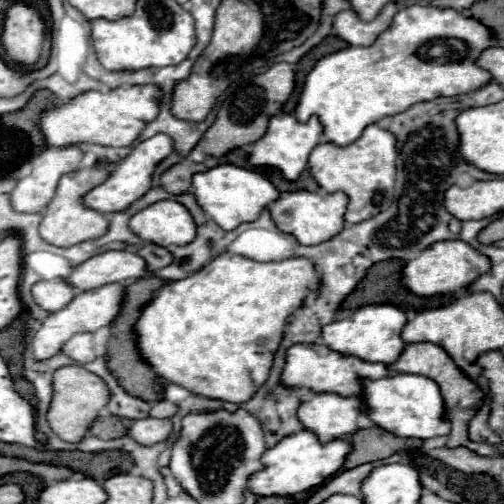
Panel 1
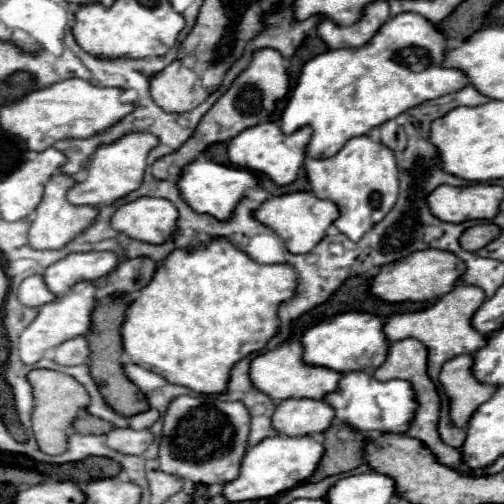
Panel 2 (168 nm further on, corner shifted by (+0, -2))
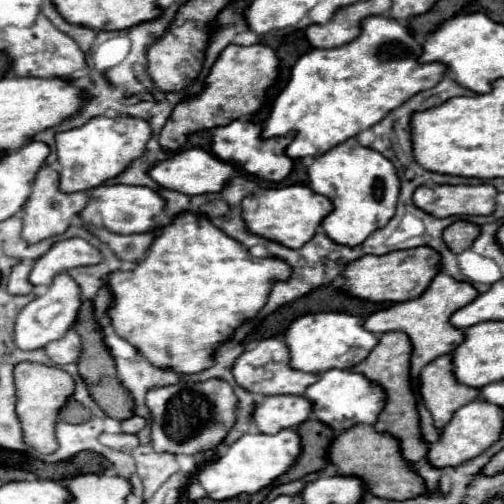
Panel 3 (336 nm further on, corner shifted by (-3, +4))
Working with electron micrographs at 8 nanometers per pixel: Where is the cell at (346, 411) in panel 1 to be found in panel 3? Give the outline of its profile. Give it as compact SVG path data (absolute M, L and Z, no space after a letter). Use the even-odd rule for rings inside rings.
M267 396L253 408L253 424L263 434L275 434L283 428L295 428L311 414L303 396Z

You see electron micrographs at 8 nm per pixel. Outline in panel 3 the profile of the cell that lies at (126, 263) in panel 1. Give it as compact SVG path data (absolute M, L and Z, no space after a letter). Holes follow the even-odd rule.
M83 238L59 240L41 258L35 260L33 270L29 274L29 282L33 286L39 284L47 286L47 282L51 282L51 278L55 278L55 274L59 272L99 262L101 262L101 252L91 244L87 244Z

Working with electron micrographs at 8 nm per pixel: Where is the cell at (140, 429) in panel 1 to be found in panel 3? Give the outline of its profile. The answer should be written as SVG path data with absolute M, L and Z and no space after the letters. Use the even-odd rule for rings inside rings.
M101 434L99 440L101 440L101 444L109 446L113 450L121 450L121 452L129 452L139 446L137 436L133 436L133 434Z

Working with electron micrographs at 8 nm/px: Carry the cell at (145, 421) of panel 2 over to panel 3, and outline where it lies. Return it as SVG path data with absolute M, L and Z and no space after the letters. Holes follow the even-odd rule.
M133 416L133 418L129 418L129 420L123 420L123 422L121 422L121 432L125 432L125 434L137 434L145 424L147 424L147 420L145 420L145 418Z

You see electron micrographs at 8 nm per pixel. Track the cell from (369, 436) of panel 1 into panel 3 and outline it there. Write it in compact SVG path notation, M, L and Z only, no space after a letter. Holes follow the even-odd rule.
M309 418L307 422L299 424L295 432L301 438L301 454L297 462L283 476L279 476L273 484L285 484L285 482L299 480L327 466L327 462L323 462L323 450L327 450L327 442L331 442L333 430L323 426L321 422L315 422L315 418Z

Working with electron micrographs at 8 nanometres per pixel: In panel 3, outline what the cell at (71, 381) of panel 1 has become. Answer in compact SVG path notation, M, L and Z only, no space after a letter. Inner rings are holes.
M19 362L13 368L13 376L15 376L15 388L17 388L15 414L19 418L25 444L29 444L41 454L55 452L55 446L57 446L55 422L59 420L61 406L73 394L73 388L75 388L73 378L57 366L45 366L45 364L35 364L35 362Z

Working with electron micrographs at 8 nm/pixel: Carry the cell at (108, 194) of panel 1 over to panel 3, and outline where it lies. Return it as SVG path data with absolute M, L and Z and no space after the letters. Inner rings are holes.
M95 116L87 124L55 134L57 160L59 160L59 190L79 192L103 184L115 174L121 174L135 158L145 152L147 138L151 138L151 128L145 120L133 116Z

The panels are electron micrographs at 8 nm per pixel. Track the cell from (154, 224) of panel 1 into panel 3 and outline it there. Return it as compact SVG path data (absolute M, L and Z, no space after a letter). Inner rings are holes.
M101 184L101 186L87 190L87 194L89 194L89 202L79 212L79 216L85 224L91 224L93 220L97 220L97 212L99 212L101 224L115 234L147 232L159 224L155 220L155 216L159 216L163 210L163 198L159 198L159 194L155 194L155 190L149 190L145 186L125 186L125 184L107 186L107 184Z

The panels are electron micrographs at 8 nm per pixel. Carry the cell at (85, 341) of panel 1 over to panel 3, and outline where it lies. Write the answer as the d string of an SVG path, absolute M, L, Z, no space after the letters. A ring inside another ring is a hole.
M69 328L63 338L47 344L45 352L59 366L77 362L79 360L79 334L75 334L75 330Z

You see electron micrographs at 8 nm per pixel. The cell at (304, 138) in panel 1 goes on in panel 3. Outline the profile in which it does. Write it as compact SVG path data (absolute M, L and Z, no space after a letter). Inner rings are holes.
M233 120L225 126L217 126L213 130L211 150L217 158L221 158L225 162L235 162L245 172L249 172L253 176L259 176L259 178L269 180L269 182L281 182L283 178L289 176L289 172L293 168L293 160L287 158L287 154L283 154L283 150L287 148L287 142L291 142L293 134L289 134L287 138L263 140L263 138L259 138L259 130L261 128L249 120Z

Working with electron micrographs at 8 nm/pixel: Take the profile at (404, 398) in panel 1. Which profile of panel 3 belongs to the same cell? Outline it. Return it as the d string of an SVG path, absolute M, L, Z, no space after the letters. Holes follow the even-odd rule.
M327 370L319 374L319 380L311 384L303 396L313 406L313 416L329 426L335 434L343 432L355 424L373 424L379 416L379 406L383 406L383 394L363 378L363 374L355 374L353 370Z

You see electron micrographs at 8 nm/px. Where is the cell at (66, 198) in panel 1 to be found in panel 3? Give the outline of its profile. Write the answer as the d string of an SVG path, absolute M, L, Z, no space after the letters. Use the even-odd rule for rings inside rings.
M41 166L35 176L35 182L33 182L33 192L23 206L21 238L35 244L43 238L63 234L71 226L71 218L77 216L79 210L83 210L83 206L87 206L87 198L89 198L87 192L71 192L71 194L61 192L59 190L59 174L49 166Z

